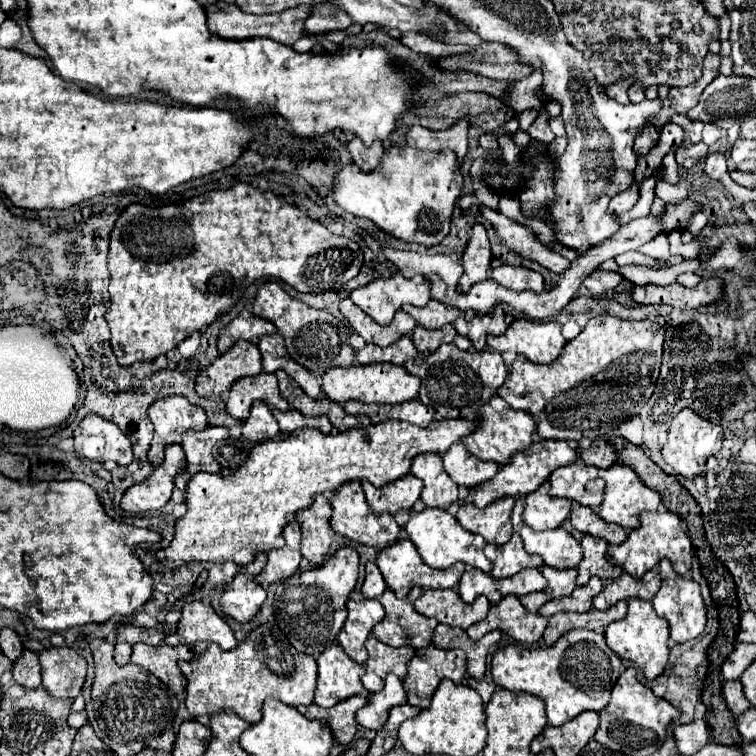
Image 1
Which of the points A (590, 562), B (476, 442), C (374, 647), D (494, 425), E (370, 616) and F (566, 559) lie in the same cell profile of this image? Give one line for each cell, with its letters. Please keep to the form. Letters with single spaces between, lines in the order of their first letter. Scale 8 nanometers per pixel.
A
B D
C
E
F

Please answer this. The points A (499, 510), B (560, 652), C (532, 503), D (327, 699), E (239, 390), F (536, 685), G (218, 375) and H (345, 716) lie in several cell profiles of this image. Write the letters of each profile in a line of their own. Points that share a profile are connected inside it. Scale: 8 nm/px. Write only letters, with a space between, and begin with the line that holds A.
A
B F
C
D
E
G
H

